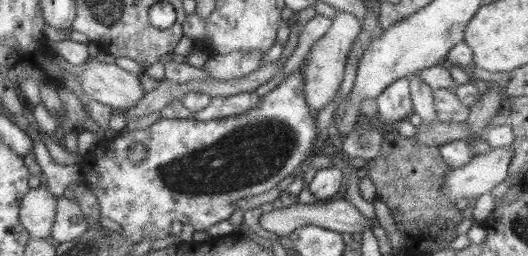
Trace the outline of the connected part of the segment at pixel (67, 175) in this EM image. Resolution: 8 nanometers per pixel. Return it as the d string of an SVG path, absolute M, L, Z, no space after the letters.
M31 141L33 141L32 153L40 166L41 176L45 177L47 189L55 198L63 196L63 191L71 183L83 181L81 168L77 162L69 165L56 164L43 143Z

